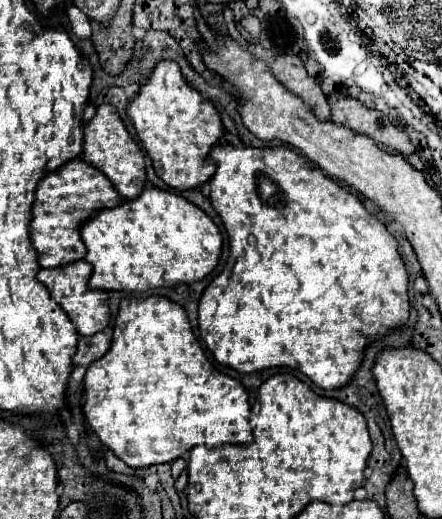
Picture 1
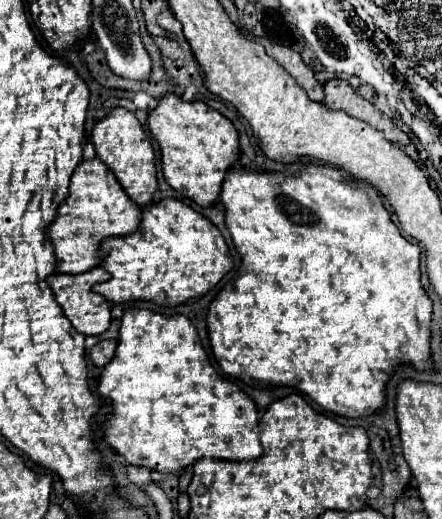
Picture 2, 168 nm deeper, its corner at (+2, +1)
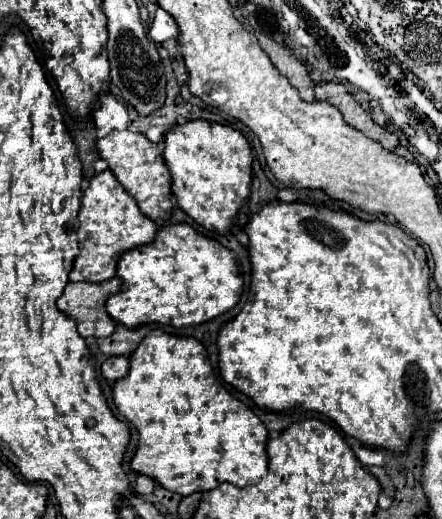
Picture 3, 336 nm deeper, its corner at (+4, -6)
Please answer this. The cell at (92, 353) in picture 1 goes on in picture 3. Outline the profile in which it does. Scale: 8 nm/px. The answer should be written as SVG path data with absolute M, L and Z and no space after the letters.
M109 356L101 366L101 374L109 382L115 382L115 380L123 378L123 374L127 374L127 368L129 368L127 356Z

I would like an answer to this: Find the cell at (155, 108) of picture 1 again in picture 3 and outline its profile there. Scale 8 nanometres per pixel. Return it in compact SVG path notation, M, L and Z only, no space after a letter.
M189 120L173 126L163 142L163 156L171 174L171 192L177 198L177 206L207 230L219 234L229 232L233 218L245 208L251 192L253 156L247 138L217 122Z

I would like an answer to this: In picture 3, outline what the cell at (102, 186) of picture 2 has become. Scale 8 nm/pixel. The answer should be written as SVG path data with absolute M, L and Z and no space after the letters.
M103 170L89 180L79 208L79 256L69 272L71 282L103 282L115 276L117 260L123 252L149 244L155 238L157 226L137 206L137 202L123 190L111 170Z

